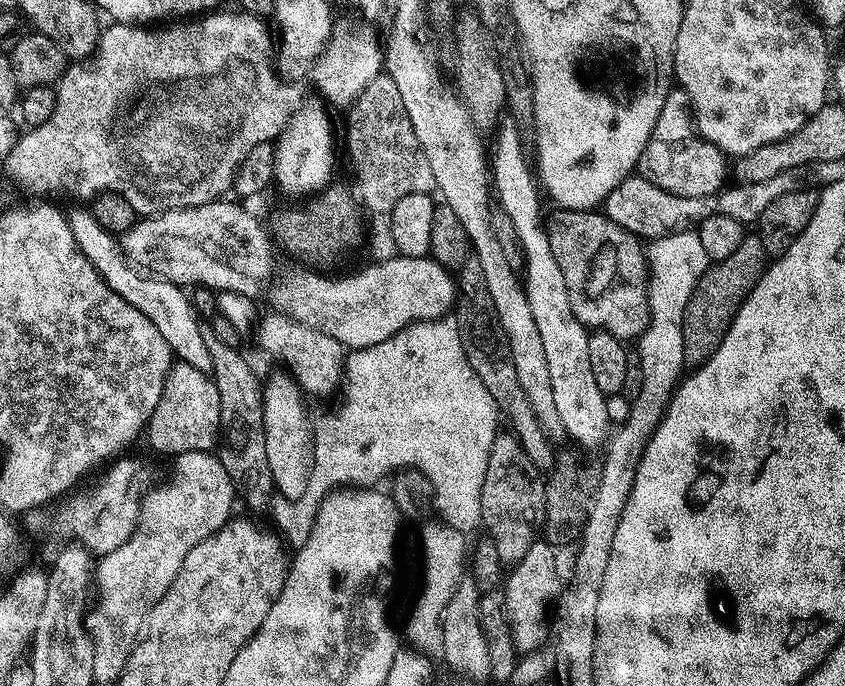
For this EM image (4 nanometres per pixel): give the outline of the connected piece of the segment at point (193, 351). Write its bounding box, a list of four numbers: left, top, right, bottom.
[68,211,211,373]

